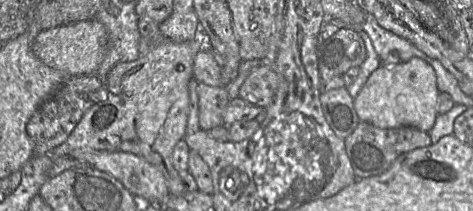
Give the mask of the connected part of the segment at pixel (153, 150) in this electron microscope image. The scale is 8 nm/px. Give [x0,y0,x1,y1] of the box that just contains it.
[50,19,206,195]

